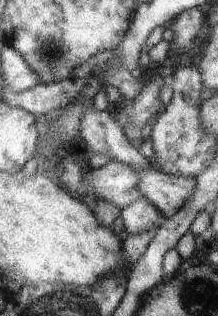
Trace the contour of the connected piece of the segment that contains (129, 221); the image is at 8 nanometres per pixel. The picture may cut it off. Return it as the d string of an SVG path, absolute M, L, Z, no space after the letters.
M137 198L120 210L123 227L130 235L154 229L161 218L159 212L144 198Z

